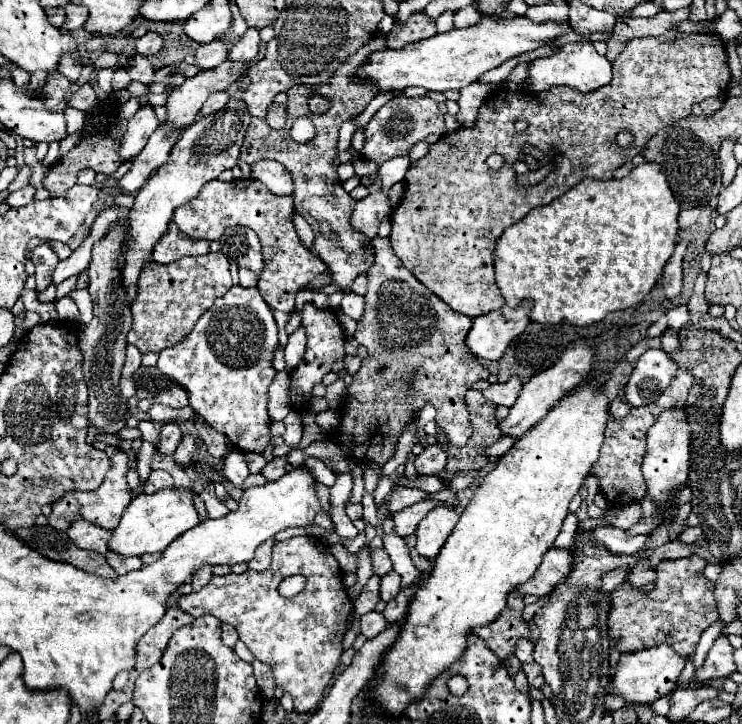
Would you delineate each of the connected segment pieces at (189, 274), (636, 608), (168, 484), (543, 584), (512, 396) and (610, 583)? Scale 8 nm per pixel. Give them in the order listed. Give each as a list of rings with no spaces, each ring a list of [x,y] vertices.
[[[209,252],[197,258],[181,258],[171,264],[151,262],[139,274],[139,294],[131,302],[133,328],[127,342],[145,352],[161,352],[185,340],[207,308],[231,288],[229,262],[221,252]]]
[[[697,554],[679,560],[663,560],[655,568],[655,590],[645,594],[625,582],[619,590],[611,592],[613,608],[609,612],[609,636],[619,638],[621,652],[635,652],[663,642],[671,644],[679,656],[693,656],[701,634],[719,618],[713,588],[715,584],[705,578],[705,560]]]
[[[153,470],[147,484],[143,486],[143,492],[145,494],[153,494],[153,492],[159,492],[163,488],[173,488],[173,478],[169,472],[165,470]]]
[[[551,548],[543,556],[543,562],[539,564],[533,578],[527,580],[525,584],[521,584],[517,588],[517,592],[519,594],[535,594],[535,596],[551,594],[553,588],[571,572],[571,562],[573,562],[571,550]]]
[[[513,378],[505,384],[491,384],[487,390],[483,390],[483,396],[497,406],[501,404],[501,406],[509,408],[509,406],[515,404],[515,400],[521,392],[521,386],[523,386],[523,382],[519,378]]]
[[[617,568],[617,570],[609,572],[609,574],[605,574],[603,576],[603,590],[607,590],[607,592],[615,590],[621,582],[627,580],[627,574],[629,572],[631,572],[631,568]]]

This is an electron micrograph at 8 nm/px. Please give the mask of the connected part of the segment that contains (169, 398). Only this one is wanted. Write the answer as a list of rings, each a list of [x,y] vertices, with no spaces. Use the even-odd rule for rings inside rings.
[[[141,366],[133,378],[137,384],[137,398],[141,400],[147,398],[153,404],[167,404],[171,408],[185,408],[189,404],[187,390],[179,388],[173,380],[167,380],[167,376],[163,376],[155,366]]]

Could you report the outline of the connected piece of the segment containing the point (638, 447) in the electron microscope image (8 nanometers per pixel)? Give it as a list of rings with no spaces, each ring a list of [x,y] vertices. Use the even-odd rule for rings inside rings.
[[[679,368],[671,386],[653,404],[647,404],[647,406],[641,406],[641,408],[631,408],[629,414],[623,420],[609,418],[609,424],[607,424],[607,430],[605,430],[605,442],[601,446],[599,460],[593,464],[593,472],[599,476],[599,490],[607,498],[607,502],[611,502],[611,506],[615,506],[615,504],[623,506],[627,502],[637,502],[637,500],[643,498],[645,488],[643,488],[641,462],[643,462],[643,456],[645,456],[647,430],[655,424],[655,418],[659,416],[659,412],[671,408],[673,404],[685,404],[687,394],[691,390],[691,384],[693,384],[691,372]]]

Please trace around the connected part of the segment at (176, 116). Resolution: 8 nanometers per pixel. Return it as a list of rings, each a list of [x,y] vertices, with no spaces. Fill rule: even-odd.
[[[225,60],[217,68],[203,70],[197,76],[187,78],[179,88],[171,90],[167,96],[167,104],[165,104],[167,136],[175,130],[187,128],[189,124],[197,122],[197,118],[199,118],[197,114],[199,114],[203,102],[207,100],[207,96],[217,90],[225,90],[227,86],[237,82],[247,68],[249,68],[247,62],[239,64],[239,62]],[[231,68],[235,68],[237,74],[231,74]]]

